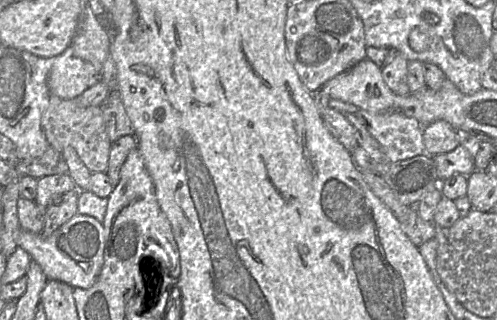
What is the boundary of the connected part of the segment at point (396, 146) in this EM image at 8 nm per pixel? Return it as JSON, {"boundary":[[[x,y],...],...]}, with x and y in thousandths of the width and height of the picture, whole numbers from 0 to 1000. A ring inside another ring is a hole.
{"boundary":[[[722,341],[712,356],[732,381],[781,500],[799,506],[857,478],[853,397],[835,369],[795,347],[742,350]]]}

